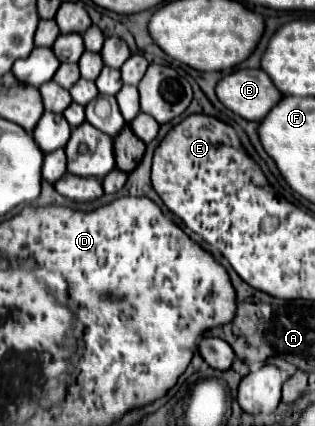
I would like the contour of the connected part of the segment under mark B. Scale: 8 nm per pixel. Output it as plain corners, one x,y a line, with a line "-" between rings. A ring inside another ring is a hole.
238,69
224,77
216,87
218,99
244,119
260,121
276,103
282,93
262,69

